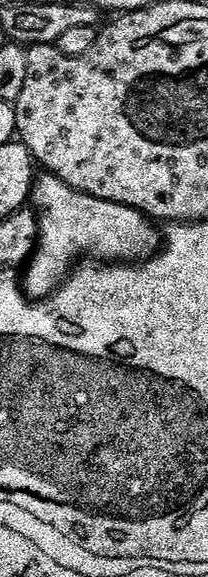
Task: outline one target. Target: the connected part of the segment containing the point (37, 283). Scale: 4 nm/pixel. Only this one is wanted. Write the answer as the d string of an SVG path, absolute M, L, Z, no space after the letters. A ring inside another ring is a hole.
M43 176L36 180L33 190L33 205L39 219L39 243L25 266L27 278L21 281L28 298L51 296L67 280L80 259L98 259L103 263L138 263L150 261L160 252L161 233L155 230L156 222L146 213L121 203L97 199L88 193L78 193L73 187L61 183L61 179Z

